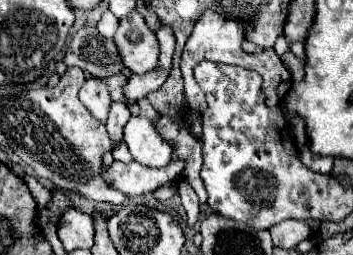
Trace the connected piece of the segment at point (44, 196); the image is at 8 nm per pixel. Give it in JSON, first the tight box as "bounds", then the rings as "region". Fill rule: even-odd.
{"bounds":[23,176,50,208],"region":[[[25,176],[23,180],[28,186],[31,194],[34,196],[38,208],[46,208],[46,204],[50,202],[50,190],[42,186],[34,177]]]}

